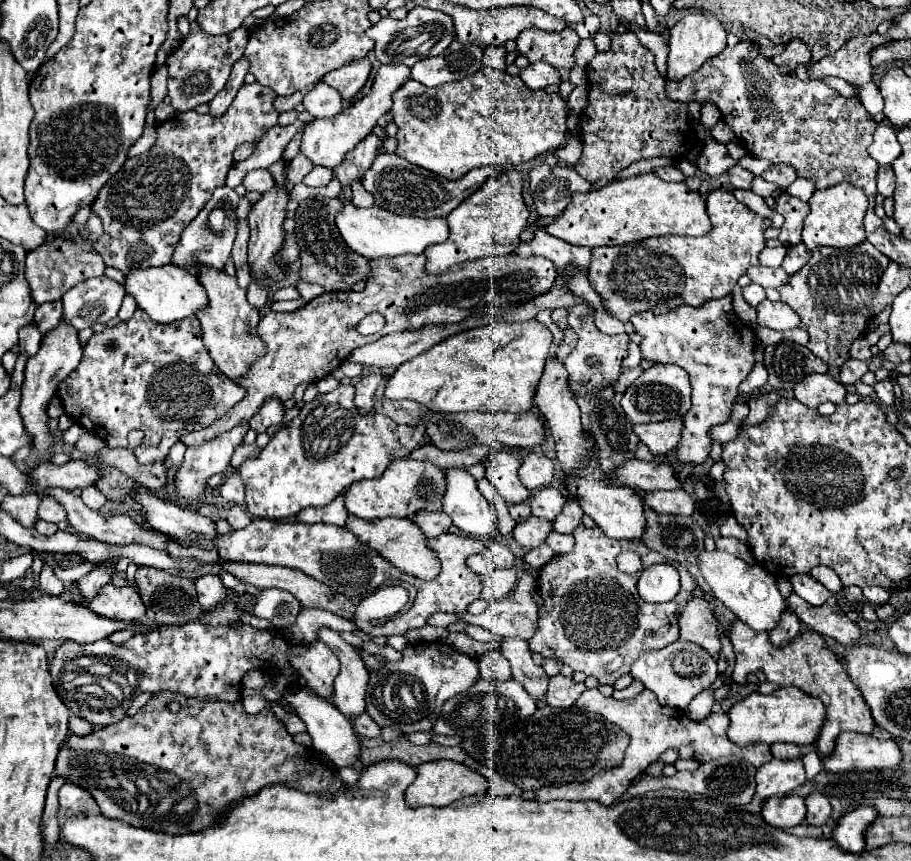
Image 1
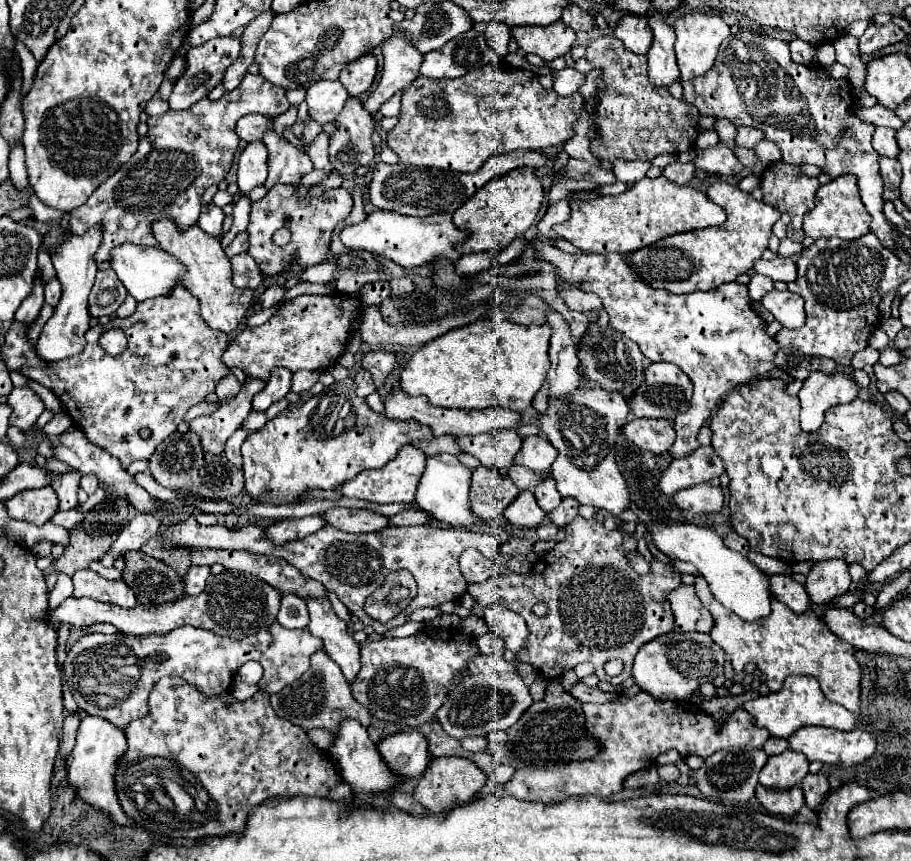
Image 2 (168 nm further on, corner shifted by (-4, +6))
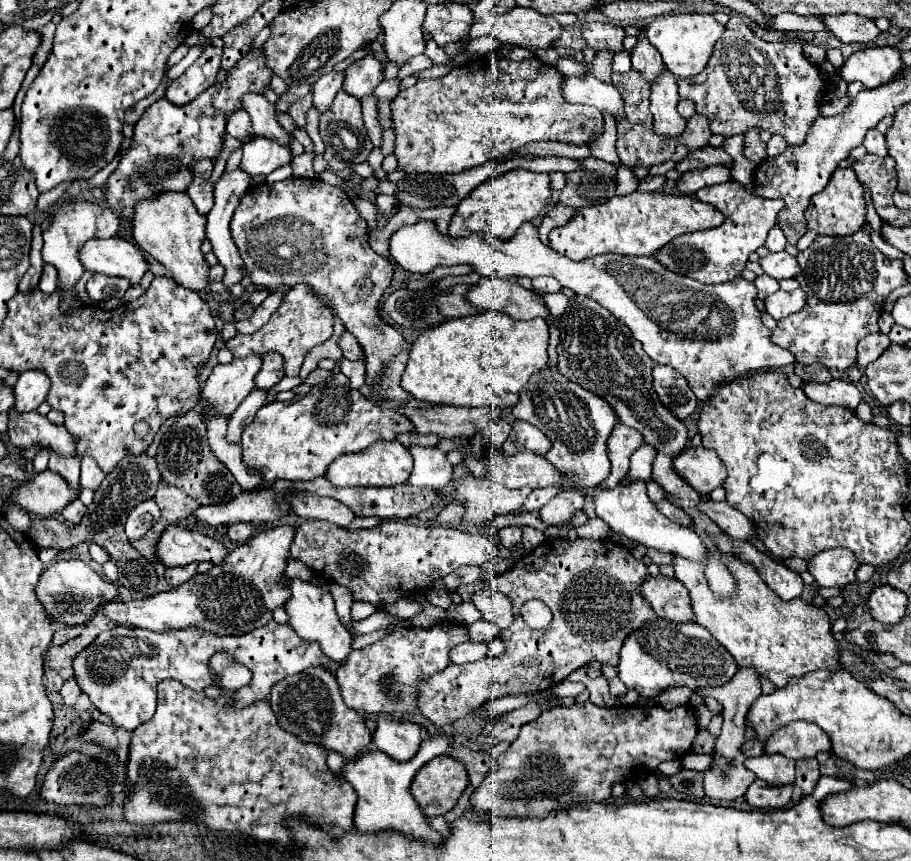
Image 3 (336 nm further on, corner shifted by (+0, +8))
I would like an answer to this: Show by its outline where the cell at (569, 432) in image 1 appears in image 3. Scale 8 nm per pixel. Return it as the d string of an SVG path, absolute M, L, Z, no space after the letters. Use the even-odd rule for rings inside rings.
M481 278L479 284L467 290L465 298L475 308L505 312L515 316L515 320L529 320L529 316L543 316L547 320L549 316L549 308L543 298L511 280Z

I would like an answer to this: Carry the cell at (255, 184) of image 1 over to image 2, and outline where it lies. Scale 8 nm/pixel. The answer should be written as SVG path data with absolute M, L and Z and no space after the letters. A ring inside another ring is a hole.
M249 142L239 154L237 184L243 194L251 192L255 186L267 180L267 148L263 142Z

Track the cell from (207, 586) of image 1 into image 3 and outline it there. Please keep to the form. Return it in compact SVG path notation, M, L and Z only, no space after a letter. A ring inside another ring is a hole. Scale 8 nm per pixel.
M187 564L187 566L181 566L181 568L167 568L165 570L165 580L173 588L177 588L177 586L185 584L187 580L191 580L195 574L197 574L197 564Z

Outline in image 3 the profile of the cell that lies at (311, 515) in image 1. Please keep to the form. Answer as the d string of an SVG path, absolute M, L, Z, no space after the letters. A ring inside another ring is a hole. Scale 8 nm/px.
M279 526L253 536L247 544L237 546L221 564L215 564L209 572L197 574L187 584L157 592L143 600L107 602L101 610L115 622L131 628L145 628L153 632L199 628L215 636L241 636L255 628L265 626L273 618L273 610L281 608L289 600L289 588L285 580L285 566L289 546L293 542L295 528Z

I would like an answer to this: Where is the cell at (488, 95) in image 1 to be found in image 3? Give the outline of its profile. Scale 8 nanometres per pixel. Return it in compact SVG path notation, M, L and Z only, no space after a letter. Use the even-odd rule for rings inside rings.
M483 56L483 58L477 58L469 64L457 66L443 78L419 80L415 86L401 90L399 96L391 102L391 112L393 112L393 122L395 122L395 156L399 160L399 168L403 172L413 172L413 174L459 174L463 170L487 164L493 158L507 156L507 154L519 150L521 146L525 146L529 142L549 140L549 142L565 142L565 144L577 144L577 146L585 144L587 146L595 136L603 134L603 130L605 130L603 128L603 114L597 108L587 108L587 106L567 102L565 96L563 96L563 82L565 82L565 76L561 72L557 72L555 66L549 66L549 64L545 64L537 58L523 60L523 62L511 62L511 60L497 58L497 56Z

